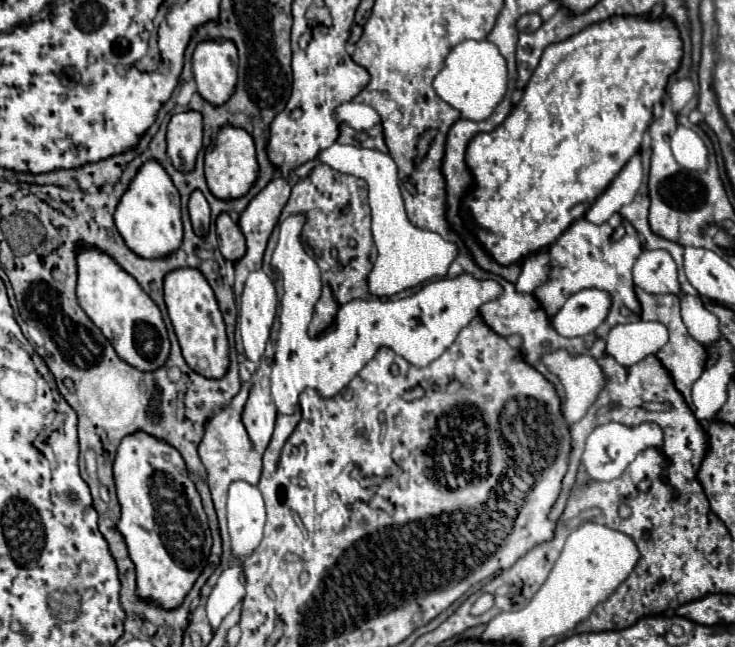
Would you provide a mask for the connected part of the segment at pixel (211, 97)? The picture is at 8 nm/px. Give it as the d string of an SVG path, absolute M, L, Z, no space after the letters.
M204 41L192 57L192 71L202 99L224 105L236 89L238 51L232 41Z

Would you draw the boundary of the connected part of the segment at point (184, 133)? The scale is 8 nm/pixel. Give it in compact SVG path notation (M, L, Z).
M196 111L174 115L168 125L166 143L172 165L182 173L194 171L196 155L202 149L202 115Z

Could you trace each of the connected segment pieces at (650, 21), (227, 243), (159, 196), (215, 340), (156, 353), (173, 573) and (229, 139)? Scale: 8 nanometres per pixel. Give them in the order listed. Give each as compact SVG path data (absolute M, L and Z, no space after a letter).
M614 15L544 49L522 101L494 131L476 135L466 151L476 189L466 197L464 207L472 213L480 243L500 265L512 265L552 245L576 219L584 217L628 159L638 153L654 105L664 99L668 77L680 69L682 55L676 23L670 17L646 15Z
M222 213L216 219L216 233L218 233L218 243L220 243L220 253L224 255L226 261L236 263L242 253L246 253L244 245L244 235L240 227L230 219L228 213Z
M148 161L142 165L142 169L132 179L128 191L116 207L114 223L128 249L132 249L142 259L166 257L178 251L178 245L182 243L180 195L160 163Z
M178 269L168 273L164 281L164 301L168 305L168 315L178 337L184 361L190 365L190 369L202 373L204 377L222 379L230 365L230 349L222 313L204 275L196 269Z
M96 247L78 253L78 301L90 321L112 343L118 357L140 371L160 369L170 355L170 341L158 305L142 291L138 281L130 277L112 257Z
M136 431L126 439L122 439L118 447L116 461L114 461L114 481L116 481L118 503L122 509L122 517L116 529L124 537L128 555L136 565L136 593L144 601L154 601L154 605L166 611L176 609L178 605L182 605L194 581L202 575L208 563L210 547L212 547L208 519L202 509L200 495L186 471L184 459L174 447L166 445L164 441L144 431Z
M230 125L222 127L218 137L206 149L204 171L206 171L208 189L210 193L214 193L214 197L222 197L222 201L244 197L250 191L250 185L254 185L254 181L258 179L258 171L260 171L252 137L244 129L230 127Z

